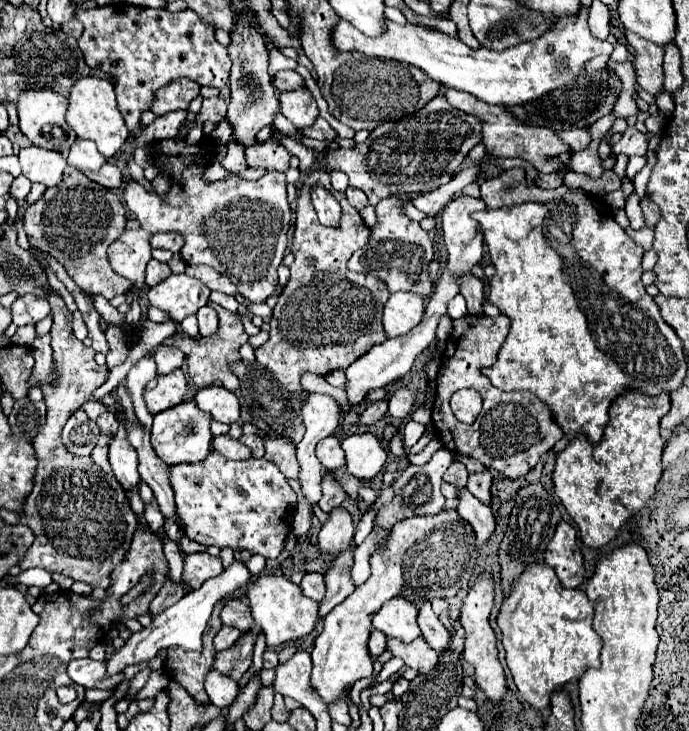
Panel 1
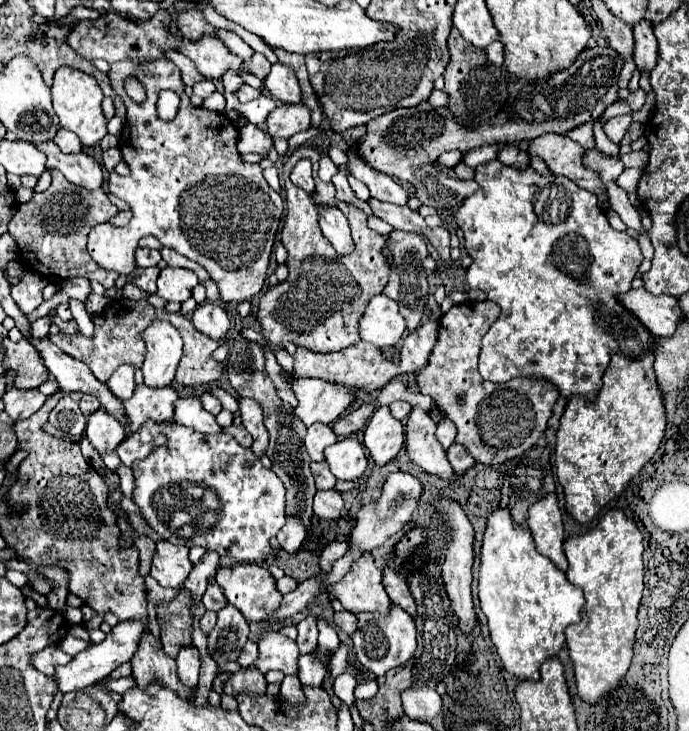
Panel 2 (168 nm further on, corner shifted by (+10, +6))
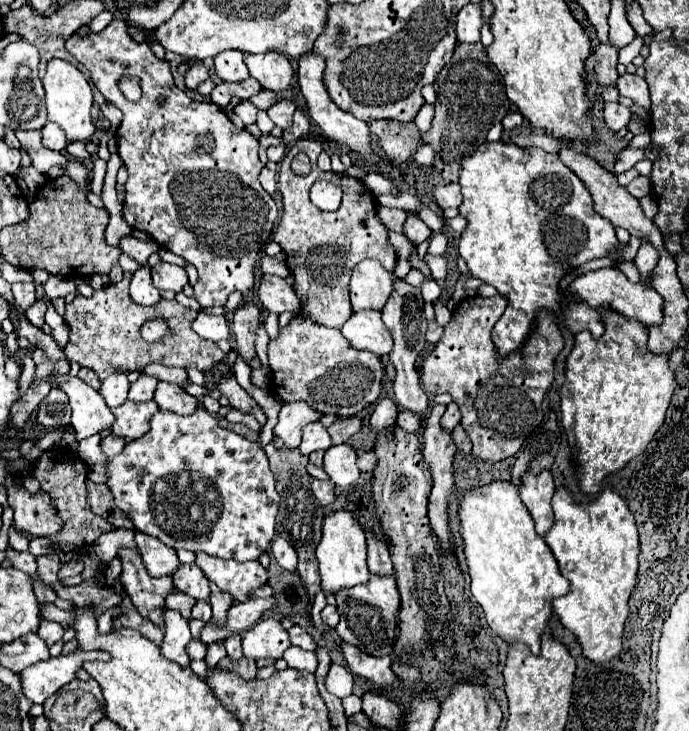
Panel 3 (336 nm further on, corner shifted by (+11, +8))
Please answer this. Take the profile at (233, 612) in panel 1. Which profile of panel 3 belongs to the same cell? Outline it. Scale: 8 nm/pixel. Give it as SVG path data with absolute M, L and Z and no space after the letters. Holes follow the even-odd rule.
M181 563L181 567L177 567L177 571L171 575L173 585L177 591L187 593L195 599L209 599L209 581L205 579L205 575L201 573L201 569L197 565L187 565Z

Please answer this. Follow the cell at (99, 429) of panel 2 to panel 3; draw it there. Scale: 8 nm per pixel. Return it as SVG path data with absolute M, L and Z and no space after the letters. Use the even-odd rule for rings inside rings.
M51 375L51 385L57 385L61 391L65 391L69 399L69 407L73 411L71 425L77 431L77 437L89 437L95 435L107 427L113 425L115 417L111 409L105 405L105 399L87 383L83 383L79 377L67 375Z

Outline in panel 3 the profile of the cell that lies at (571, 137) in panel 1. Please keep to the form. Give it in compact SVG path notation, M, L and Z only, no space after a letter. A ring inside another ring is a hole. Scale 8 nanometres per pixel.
M641 241L639 253L637 253L637 257L635 257L635 265L639 267L641 275L647 277L647 275L653 271L653 267L657 265L657 261L659 261L659 253L651 247L651 243Z

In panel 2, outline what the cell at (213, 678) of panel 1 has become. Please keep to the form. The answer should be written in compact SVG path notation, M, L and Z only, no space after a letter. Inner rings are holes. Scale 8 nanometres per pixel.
M184 647L178 657L178 677L180 681L188 687L188 689L196 689L198 685L198 675L200 675L200 667L202 667L202 659L200 659L200 651L196 647Z

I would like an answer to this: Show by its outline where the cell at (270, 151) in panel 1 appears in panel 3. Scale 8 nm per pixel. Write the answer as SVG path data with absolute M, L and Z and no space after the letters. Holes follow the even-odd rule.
M241 101L241 103L235 107L235 113L241 117L241 121L243 121L245 125L255 123L255 119L257 119L257 109L255 109L249 101Z

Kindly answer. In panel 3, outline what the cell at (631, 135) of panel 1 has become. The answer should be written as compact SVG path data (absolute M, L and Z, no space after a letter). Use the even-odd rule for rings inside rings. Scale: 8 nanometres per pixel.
M605 103L605 123L611 131L619 131L621 127L625 127L631 119L631 109L623 107L621 103Z

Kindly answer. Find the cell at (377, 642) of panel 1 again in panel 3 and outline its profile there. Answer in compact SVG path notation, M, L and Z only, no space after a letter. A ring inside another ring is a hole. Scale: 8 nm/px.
M325 605L325 609L321 611L321 619L323 619L323 623L327 623L329 627L337 627L337 623L339 623L339 613L337 613L337 607L335 605Z

